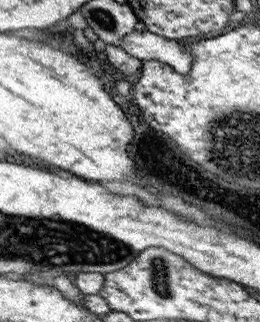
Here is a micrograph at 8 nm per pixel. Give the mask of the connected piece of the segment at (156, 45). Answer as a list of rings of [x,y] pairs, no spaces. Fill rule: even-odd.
[[[146,29],[142,32],[132,30],[120,38],[120,48],[126,54],[134,55],[141,61],[164,62],[171,66],[177,74],[186,74],[190,67],[190,53],[176,40],[170,40],[157,34],[148,32]]]

